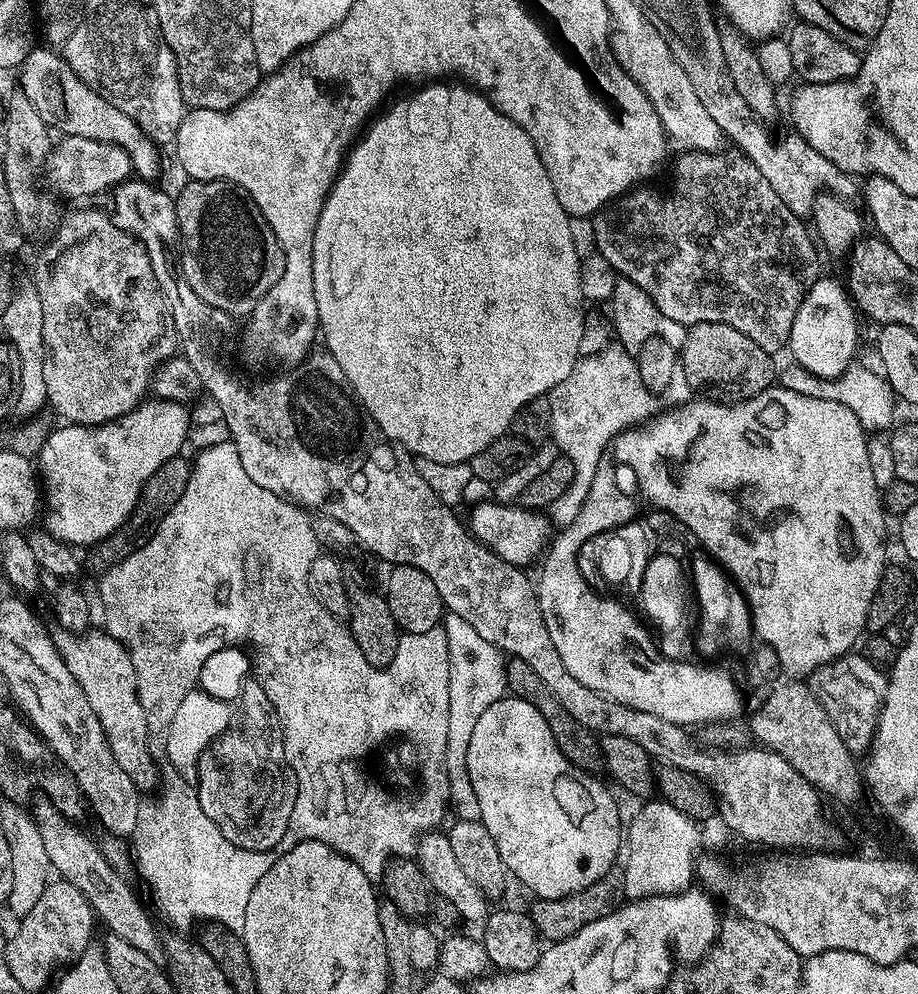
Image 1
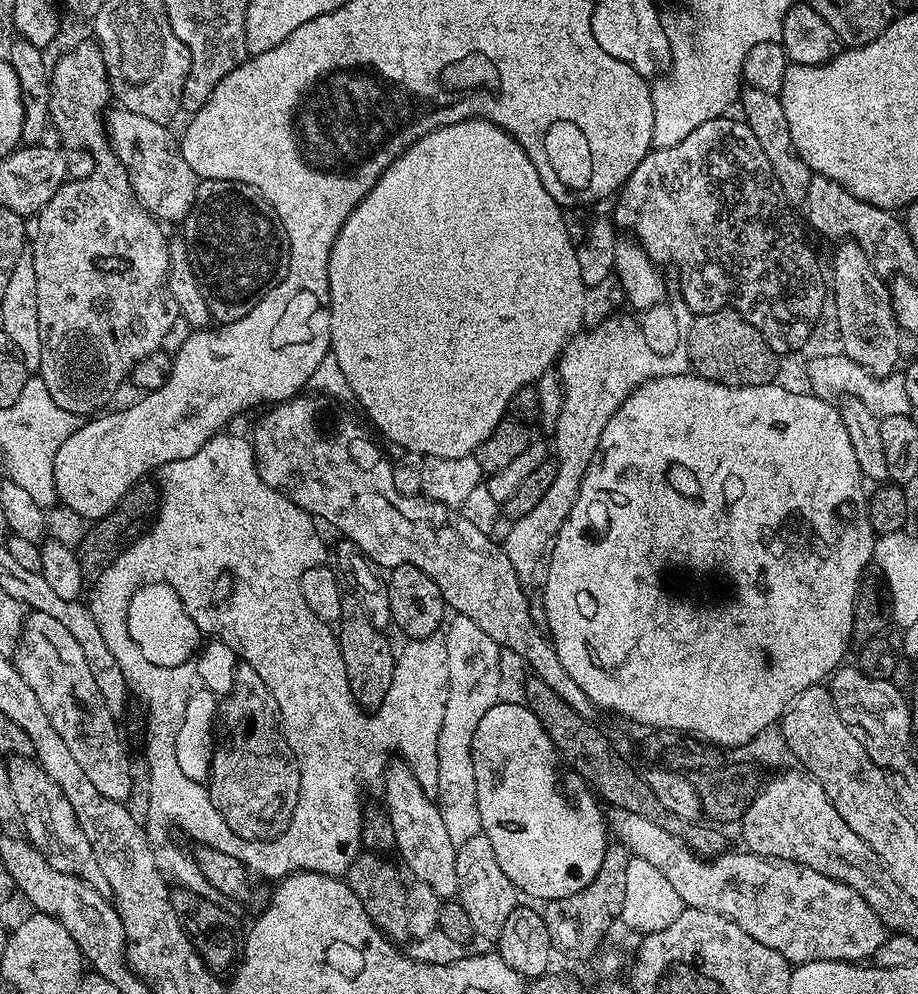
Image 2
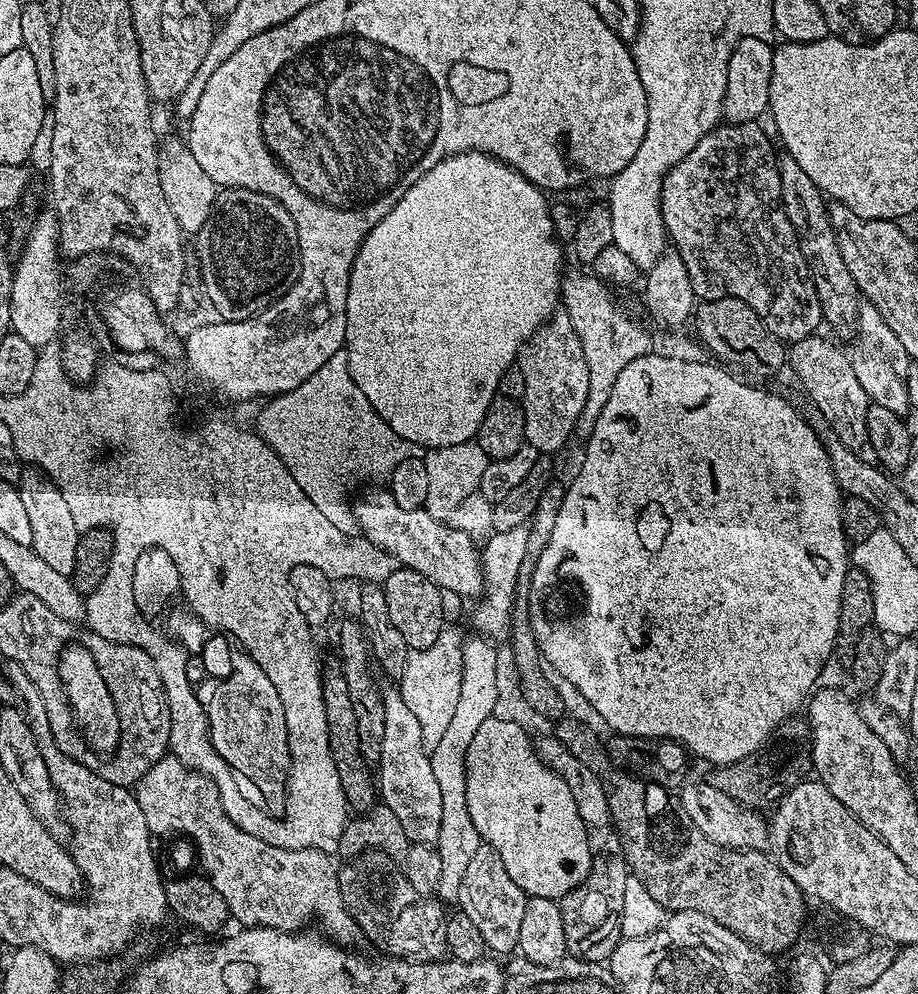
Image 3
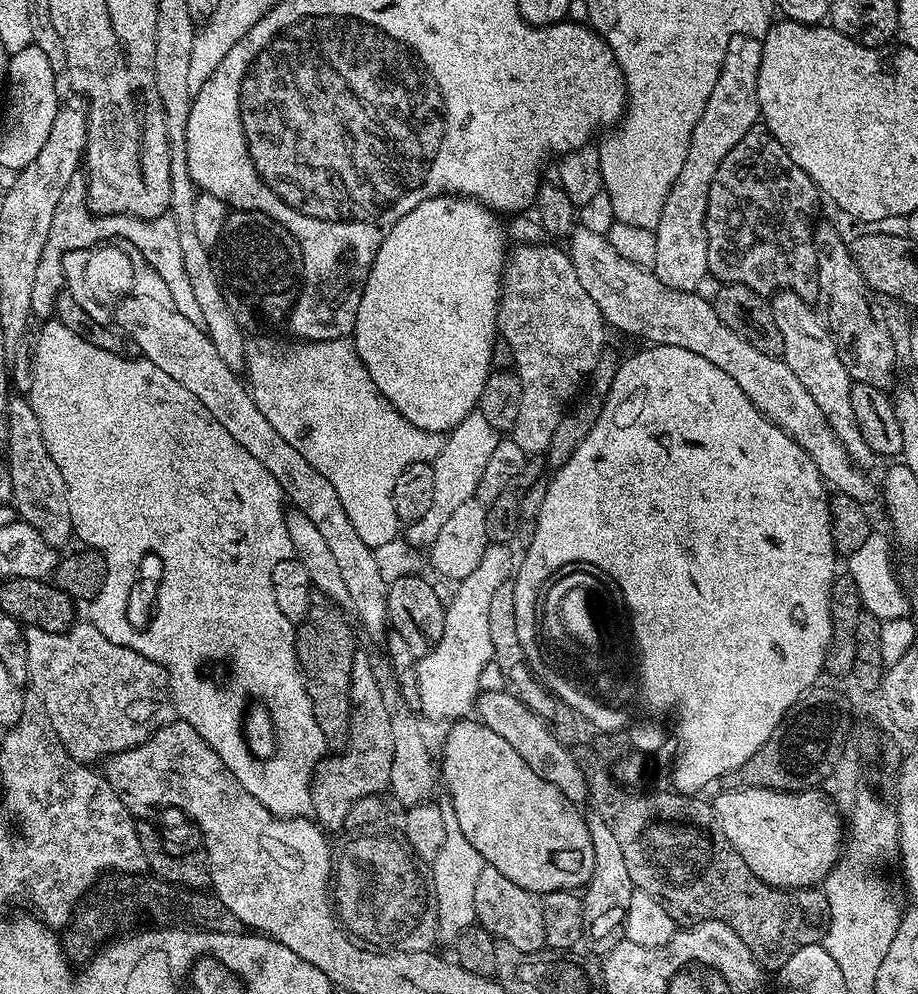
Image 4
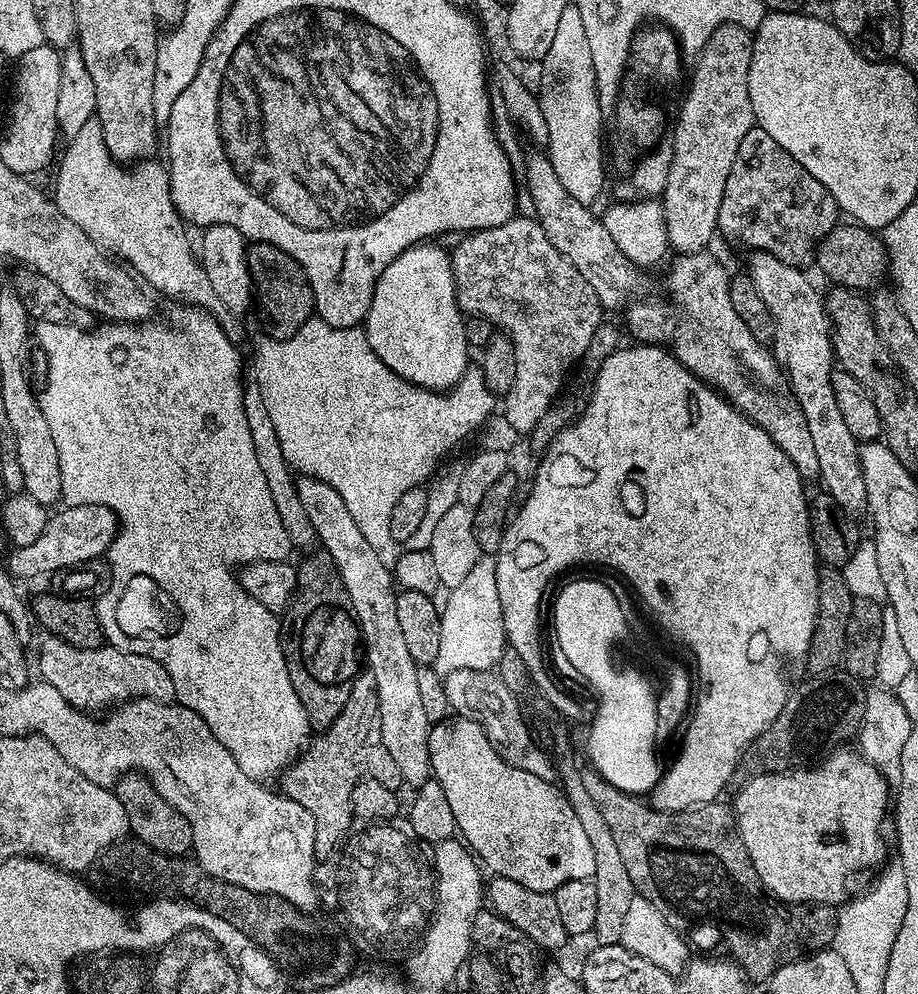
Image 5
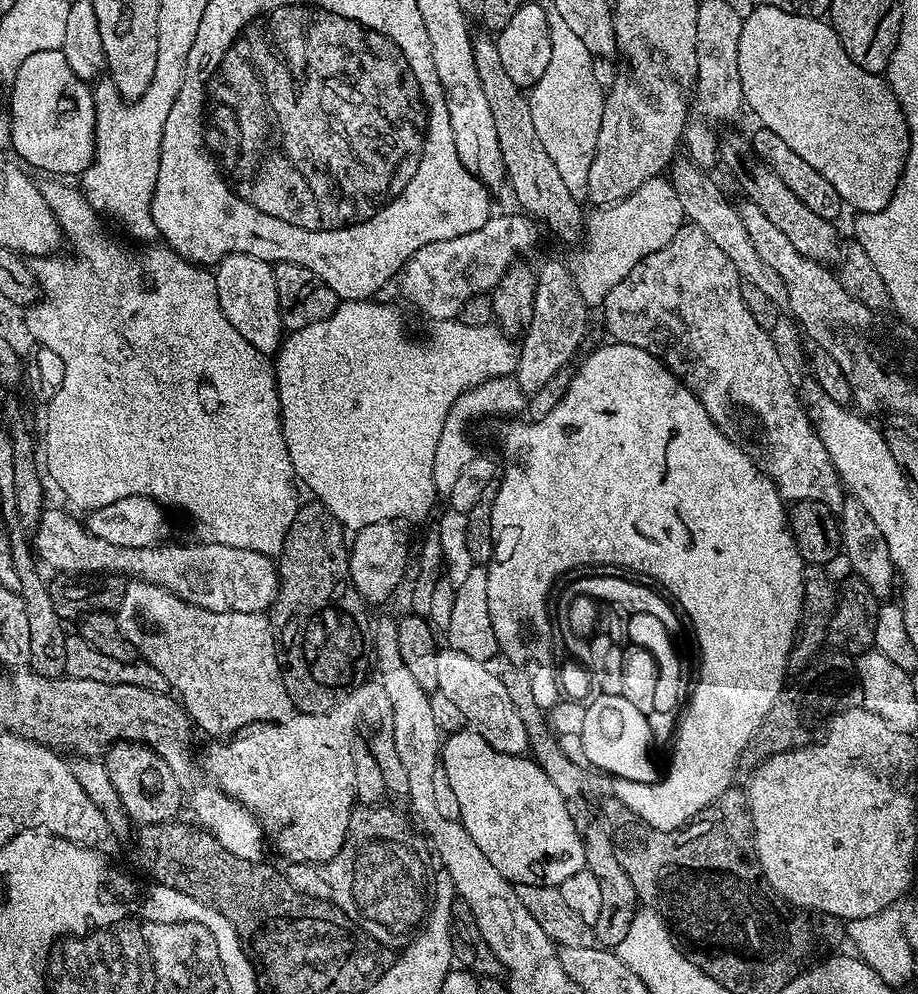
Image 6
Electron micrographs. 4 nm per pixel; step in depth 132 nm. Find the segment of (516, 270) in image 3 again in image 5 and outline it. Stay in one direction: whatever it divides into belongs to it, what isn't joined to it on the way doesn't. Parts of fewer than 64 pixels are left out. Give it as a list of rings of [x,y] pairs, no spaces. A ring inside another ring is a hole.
[[[425,242],[407,248],[378,278],[374,298],[370,302],[370,310],[362,325],[368,336],[370,346],[394,374],[401,376],[419,388],[441,394],[458,383],[470,367],[468,355],[470,349],[466,342],[465,313],[460,311],[460,303],[456,301],[456,283],[452,277],[452,257],[447,251],[439,248],[439,243]]]

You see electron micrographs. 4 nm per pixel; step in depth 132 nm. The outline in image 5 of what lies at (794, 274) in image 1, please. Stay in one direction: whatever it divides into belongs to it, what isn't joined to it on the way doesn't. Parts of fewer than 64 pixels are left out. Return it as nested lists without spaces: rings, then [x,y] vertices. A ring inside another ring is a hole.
[[[758,126],[742,138],[742,146],[738,146],[738,154],[734,154],[734,166],[730,166],[730,178],[726,178],[726,190],[722,190],[722,206],[718,206],[718,222],[716,223],[719,235],[728,240],[736,240],[740,232],[749,232],[752,236],[773,236],[780,240],[780,244],[768,244],[767,252],[774,254],[782,262],[790,266],[803,269],[804,264],[811,265],[816,258],[816,246],[820,239],[838,223],[838,209],[836,199],[799,164],[794,157],[786,154],[766,130]]]

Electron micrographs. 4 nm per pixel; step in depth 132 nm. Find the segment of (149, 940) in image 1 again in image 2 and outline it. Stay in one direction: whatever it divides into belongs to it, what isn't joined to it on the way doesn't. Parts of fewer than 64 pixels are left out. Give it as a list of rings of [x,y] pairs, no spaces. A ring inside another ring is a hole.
[[[12,756],[8,760],[10,787],[14,794],[14,802],[18,802],[19,823],[24,823],[23,835],[29,844],[54,866],[54,870],[62,870],[62,874],[70,874],[74,878],[82,878],[94,890],[110,893],[110,882],[106,882],[106,874],[102,874],[102,866],[98,866],[98,858],[94,854],[94,846],[90,846],[90,838],[82,830],[78,818],[74,814],[74,806],[62,794],[62,786],[42,770],[32,756]]]

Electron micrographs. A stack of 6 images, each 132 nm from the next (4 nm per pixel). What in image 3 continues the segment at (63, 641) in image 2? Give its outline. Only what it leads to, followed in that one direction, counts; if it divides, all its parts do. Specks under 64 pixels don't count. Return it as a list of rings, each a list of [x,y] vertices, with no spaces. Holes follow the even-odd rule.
[[[72,642],[60,653],[60,681],[72,707],[72,719],[89,749],[96,754],[115,753],[120,745],[120,719],[114,706],[114,698],[110,698],[110,690],[106,690],[106,682],[102,682],[100,667],[81,643]]]

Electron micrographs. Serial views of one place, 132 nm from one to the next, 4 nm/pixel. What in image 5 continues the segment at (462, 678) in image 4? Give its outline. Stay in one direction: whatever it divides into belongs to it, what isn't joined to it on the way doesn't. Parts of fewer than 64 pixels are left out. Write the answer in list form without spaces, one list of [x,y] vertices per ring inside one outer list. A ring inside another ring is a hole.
[[[482,554],[470,572],[461,575],[455,587],[449,589],[446,606],[440,609],[442,622],[442,639],[438,646],[438,658],[435,669],[441,674],[454,670],[482,670],[487,672],[499,665],[506,647],[502,606],[498,597],[497,566],[493,555]]]

